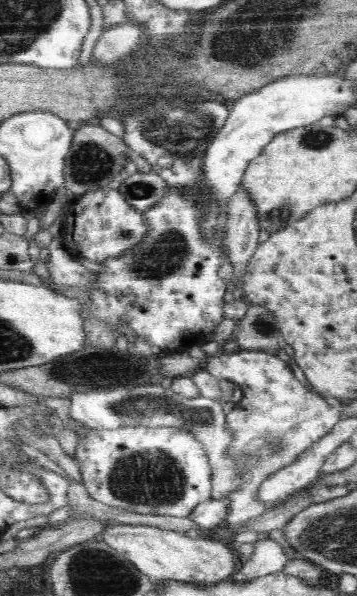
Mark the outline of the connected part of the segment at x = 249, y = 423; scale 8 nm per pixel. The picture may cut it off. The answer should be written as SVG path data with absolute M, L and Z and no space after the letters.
M240 349L227 355L221 352L207 357L202 368L214 377L235 383L243 392L243 398L226 415L227 430L235 437L227 447L228 455L237 458L239 454L248 454L242 464L244 471L238 472L241 488L226 496L230 502L227 528L238 529L267 510L263 501L255 497L263 480L283 466L289 466L303 450L329 434L341 420L341 410L307 390L277 355L261 350Z

